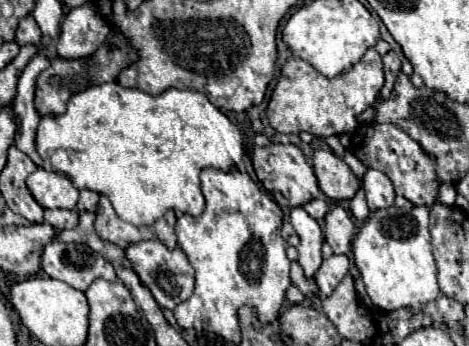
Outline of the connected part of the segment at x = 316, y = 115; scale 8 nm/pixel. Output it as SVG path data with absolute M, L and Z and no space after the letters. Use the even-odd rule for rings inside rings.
M369 48L351 72L341 74L337 78L327 78L305 60L291 58L281 70L281 78L271 94L265 114L269 118L269 124L283 134L311 132L321 138L333 134L351 134L359 126L359 114L377 100L381 88L383 62L375 48Z

